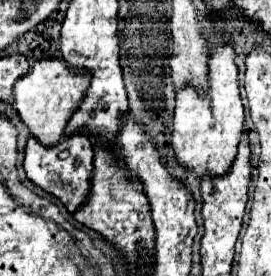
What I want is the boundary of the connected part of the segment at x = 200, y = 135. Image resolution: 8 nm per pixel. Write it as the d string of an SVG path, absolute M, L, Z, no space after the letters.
M219 42L207 56L207 88L185 84L177 90L177 104L173 114L173 140L175 156L179 164L189 166L197 176L203 174L225 174L233 154L237 154L237 142L245 122L243 104L239 96L239 70L235 64L233 42Z

